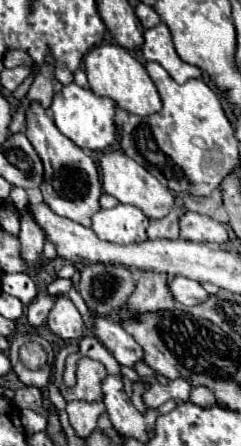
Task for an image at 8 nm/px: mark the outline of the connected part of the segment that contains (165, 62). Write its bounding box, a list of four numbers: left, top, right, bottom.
[143,23,203,83]

